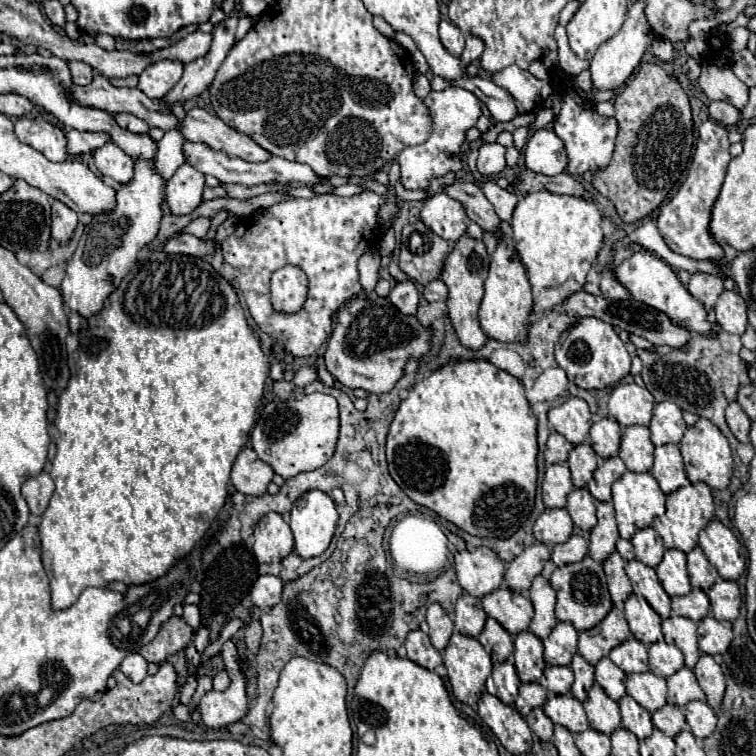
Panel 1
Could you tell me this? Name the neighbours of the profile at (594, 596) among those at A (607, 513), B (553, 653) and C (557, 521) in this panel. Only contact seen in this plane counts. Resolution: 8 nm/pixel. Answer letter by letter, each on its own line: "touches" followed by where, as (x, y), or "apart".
A: touches (594, 559)
B: touches (570, 624)
C: apart

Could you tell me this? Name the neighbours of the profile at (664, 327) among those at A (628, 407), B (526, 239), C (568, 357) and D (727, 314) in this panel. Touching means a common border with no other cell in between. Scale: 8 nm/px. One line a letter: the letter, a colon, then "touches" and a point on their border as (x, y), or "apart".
A: apart
B: touches (569, 296)
C: touches (597, 318)
D: apart

